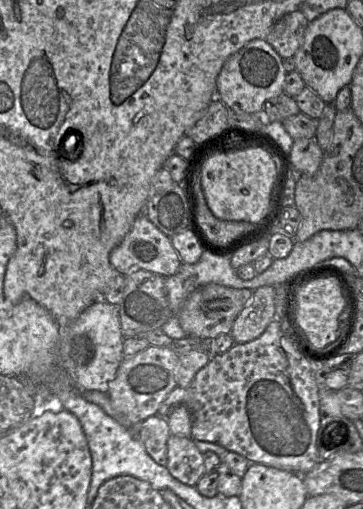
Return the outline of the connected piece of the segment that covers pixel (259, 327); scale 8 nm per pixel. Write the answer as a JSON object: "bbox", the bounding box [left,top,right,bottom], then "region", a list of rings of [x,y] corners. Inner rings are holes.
{"bbox":[230,287,275,343],"region":[[[259,287],[235,319],[230,335],[235,343],[250,342],[260,337],[275,318],[275,287]]]}

